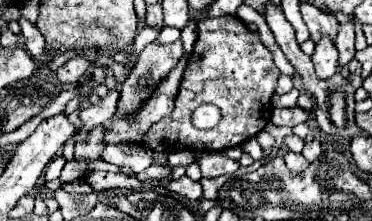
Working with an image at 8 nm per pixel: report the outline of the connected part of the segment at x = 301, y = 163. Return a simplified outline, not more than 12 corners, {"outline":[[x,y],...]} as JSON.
{"outline":[[286,152],[286,166],[304,172],[310,162],[302,154]]}

